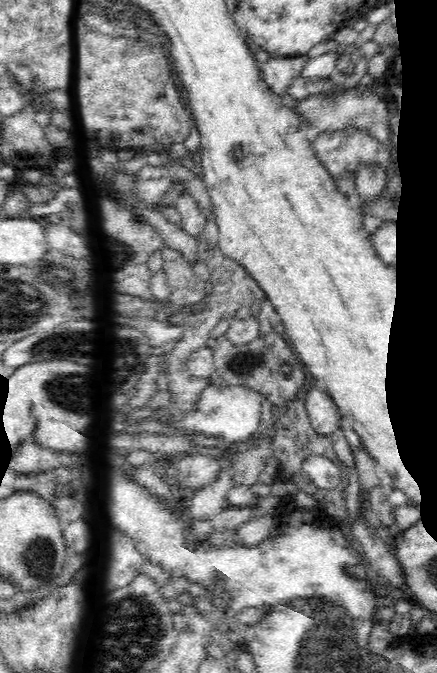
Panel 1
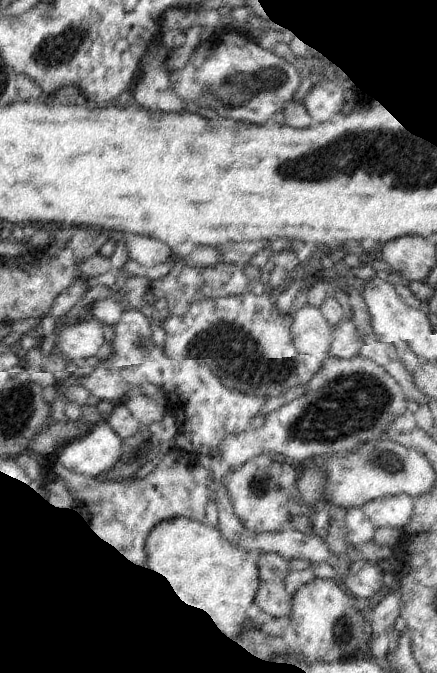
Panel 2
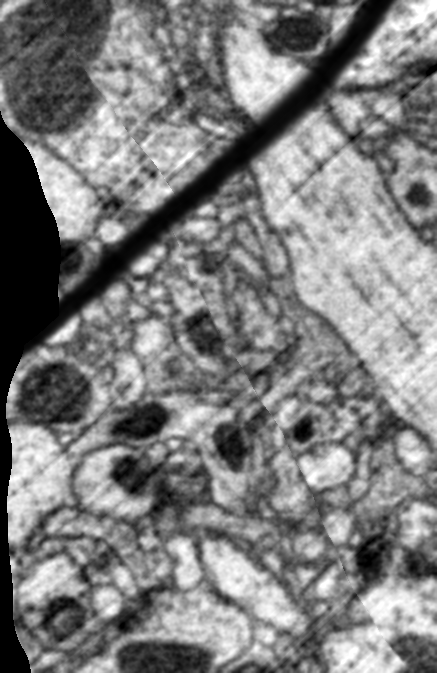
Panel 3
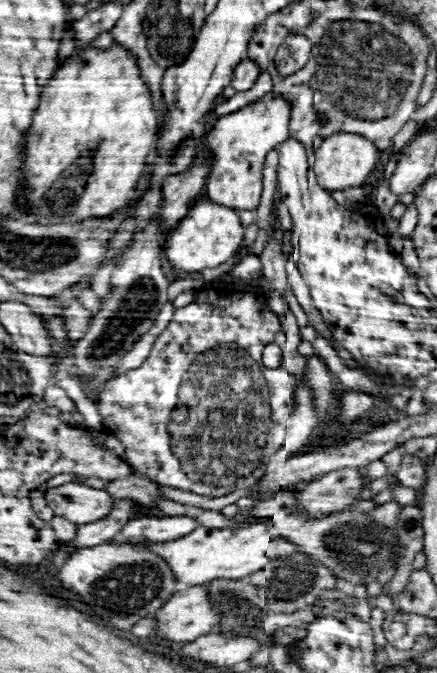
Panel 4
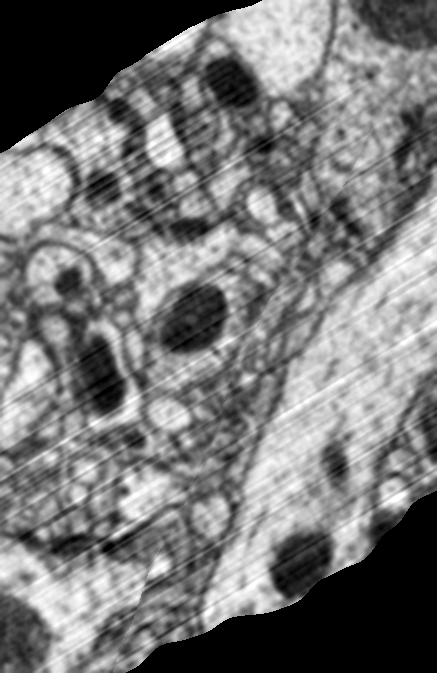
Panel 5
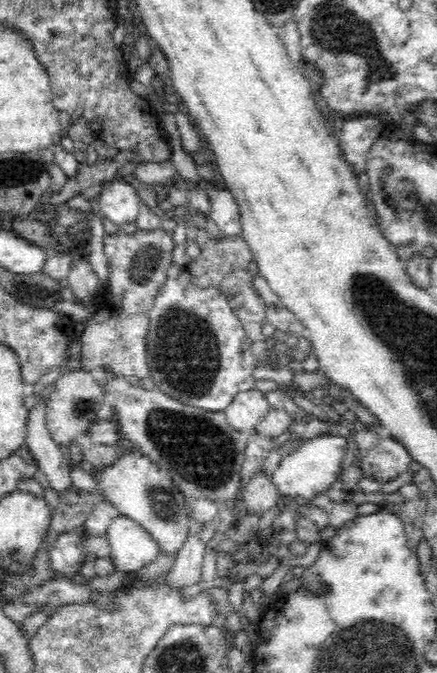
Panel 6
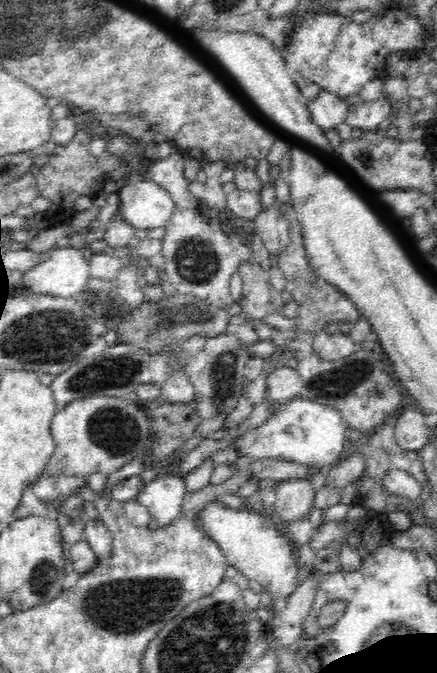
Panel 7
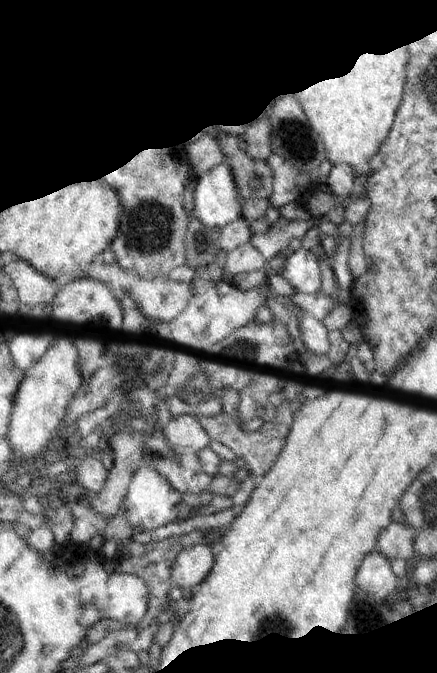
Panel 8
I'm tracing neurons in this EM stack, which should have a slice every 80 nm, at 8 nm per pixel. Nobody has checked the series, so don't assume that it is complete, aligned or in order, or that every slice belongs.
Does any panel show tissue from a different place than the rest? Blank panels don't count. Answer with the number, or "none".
4

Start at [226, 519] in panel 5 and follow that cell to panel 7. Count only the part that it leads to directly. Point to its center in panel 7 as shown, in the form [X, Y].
[412, 433]

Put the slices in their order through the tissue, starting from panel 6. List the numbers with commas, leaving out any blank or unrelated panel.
6, 2, 5, 8, 3, 1, 7

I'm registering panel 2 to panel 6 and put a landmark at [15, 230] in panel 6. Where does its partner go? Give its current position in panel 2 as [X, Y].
[66, 437]

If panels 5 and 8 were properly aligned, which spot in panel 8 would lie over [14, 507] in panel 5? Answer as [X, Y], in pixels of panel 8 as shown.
[19, 501]

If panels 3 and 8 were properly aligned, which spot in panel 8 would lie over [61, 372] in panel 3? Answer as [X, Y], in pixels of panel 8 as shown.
[167, 225]

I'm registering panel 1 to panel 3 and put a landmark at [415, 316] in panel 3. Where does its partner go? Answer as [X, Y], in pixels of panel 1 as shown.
[325, 268]

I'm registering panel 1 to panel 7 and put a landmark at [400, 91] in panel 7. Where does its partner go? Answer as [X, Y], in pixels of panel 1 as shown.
[351, 37]

